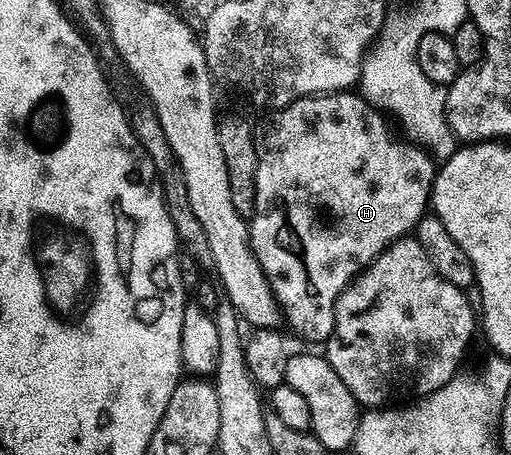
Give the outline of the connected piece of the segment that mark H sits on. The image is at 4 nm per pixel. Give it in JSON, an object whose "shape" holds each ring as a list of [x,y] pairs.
{"shape":[[[337,92],[327,96],[309,96],[291,102],[283,110],[275,111],[271,115],[272,123],[256,144],[258,156],[258,172],[256,173],[256,214],[250,220],[250,233],[252,235],[252,250],[256,253],[258,264],[262,264],[264,275],[268,277],[270,288],[274,292],[276,301],[286,322],[289,322],[308,342],[327,343],[332,337],[334,316],[336,315],[336,302],[340,295],[348,289],[350,283],[363,271],[365,266],[371,265],[380,253],[392,245],[398,238],[411,235],[420,219],[424,217],[430,206],[432,193],[432,180],[436,177],[437,163],[423,146],[404,140],[400,143],[392,135],[388,127],[389,119],[376,107],[371,106],[367,100],[356,92]]]}

